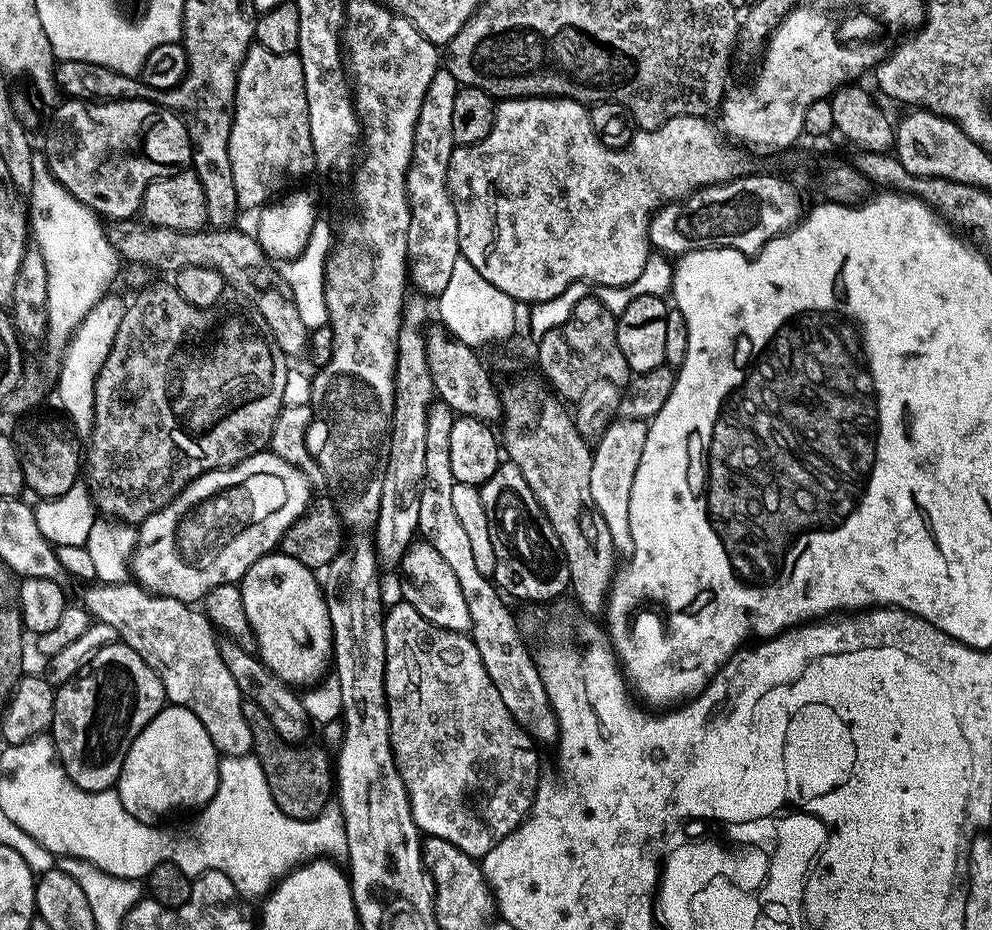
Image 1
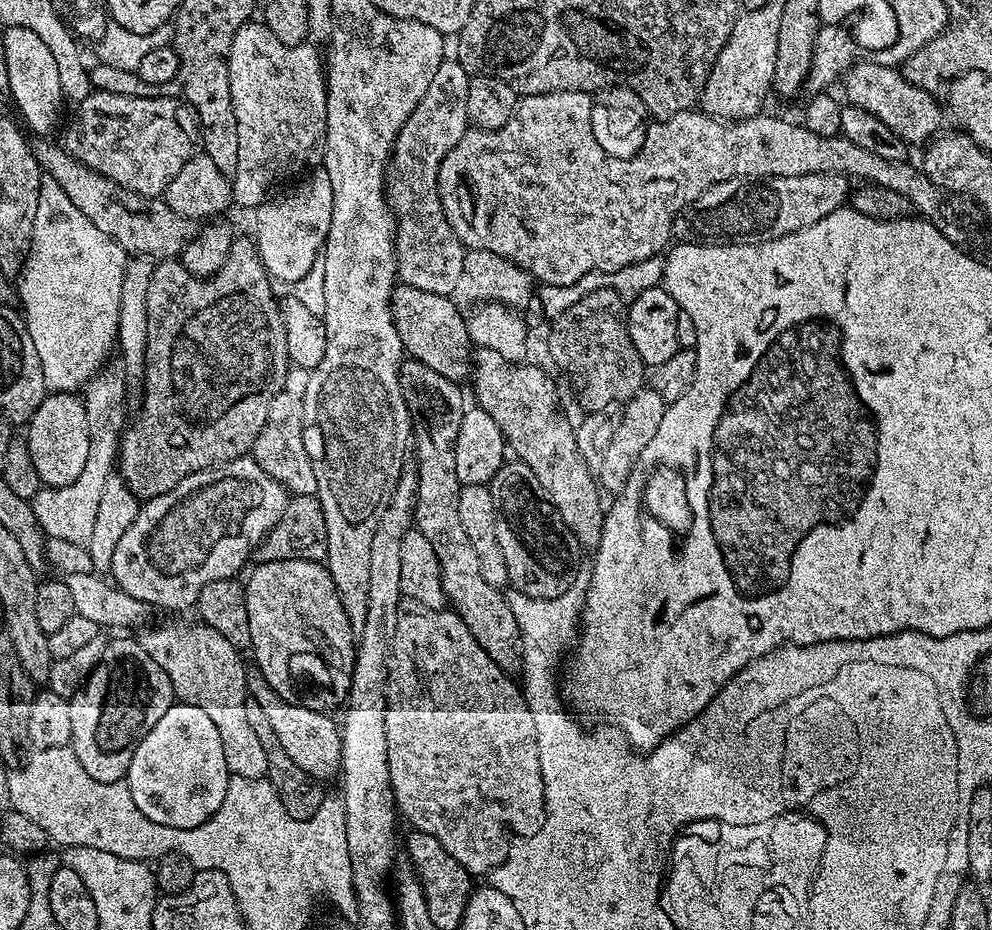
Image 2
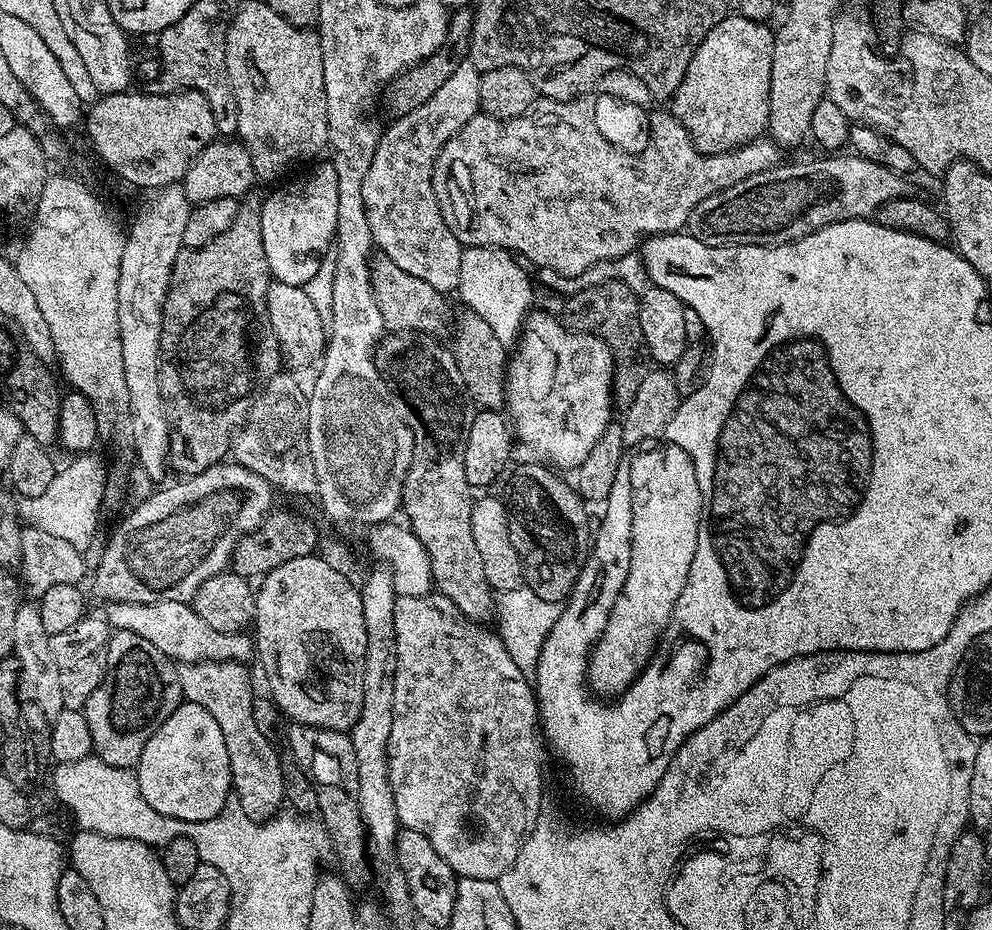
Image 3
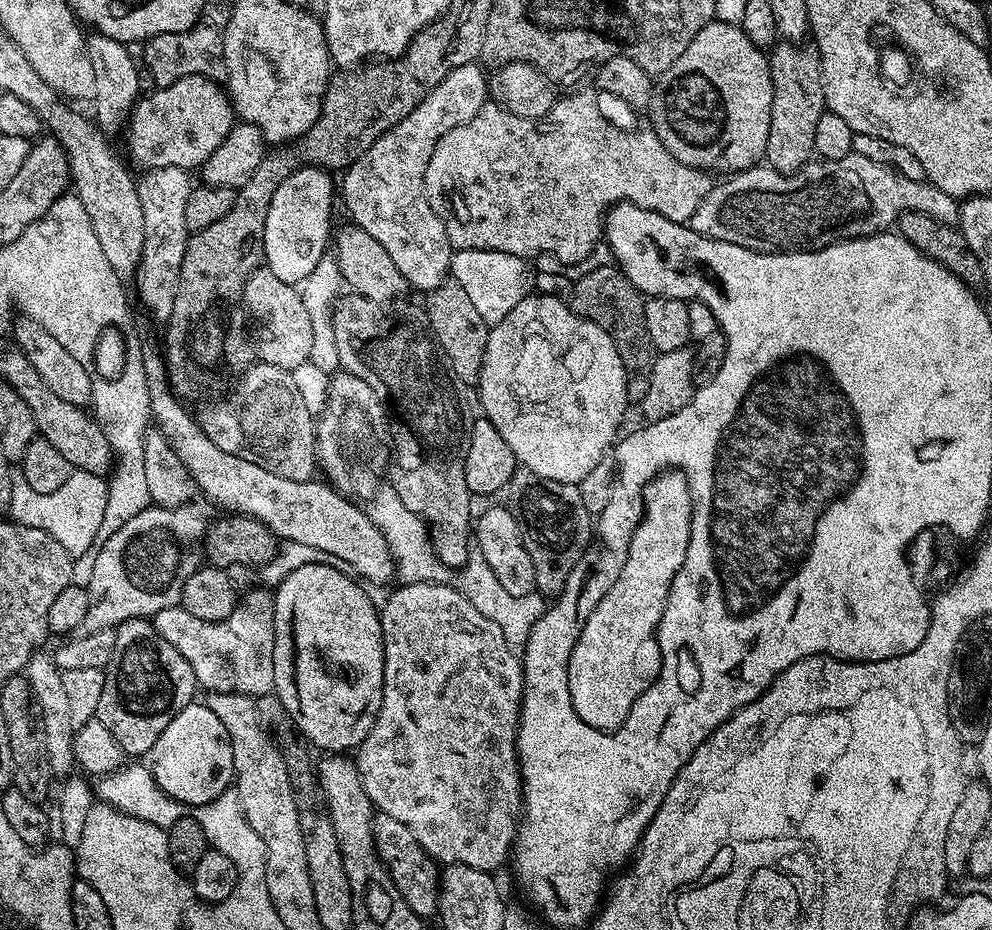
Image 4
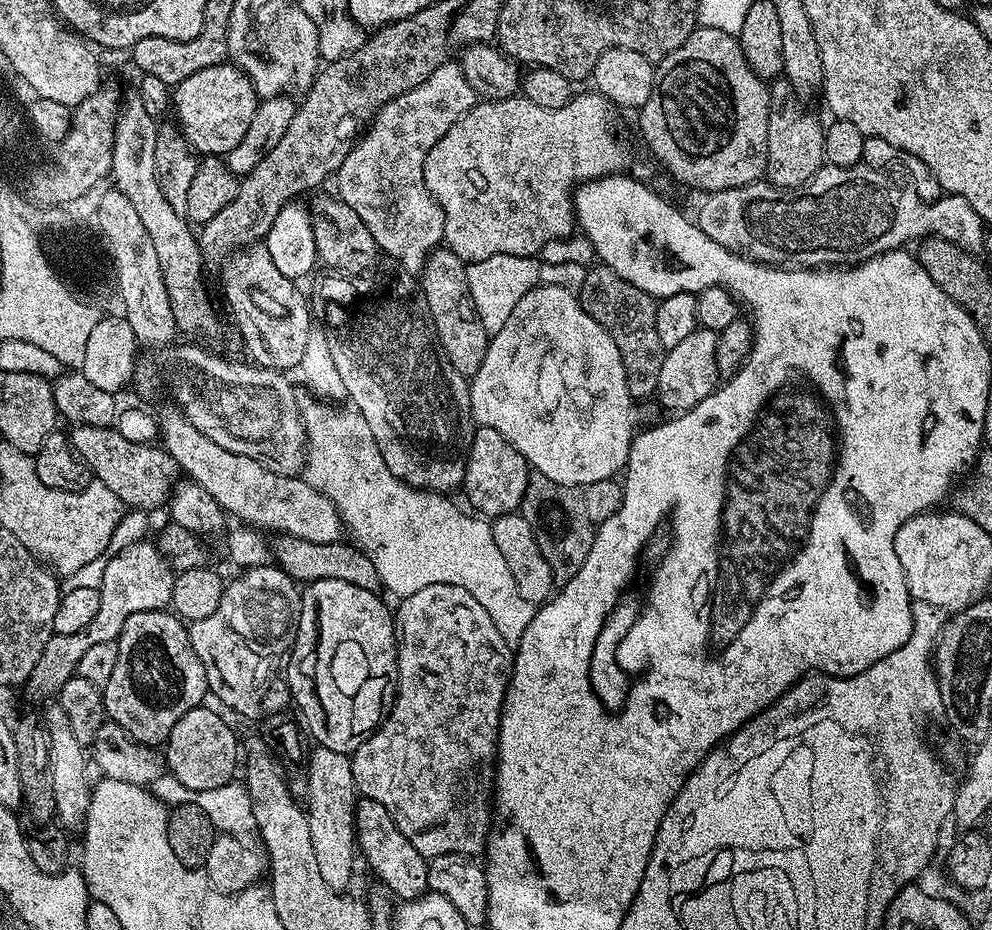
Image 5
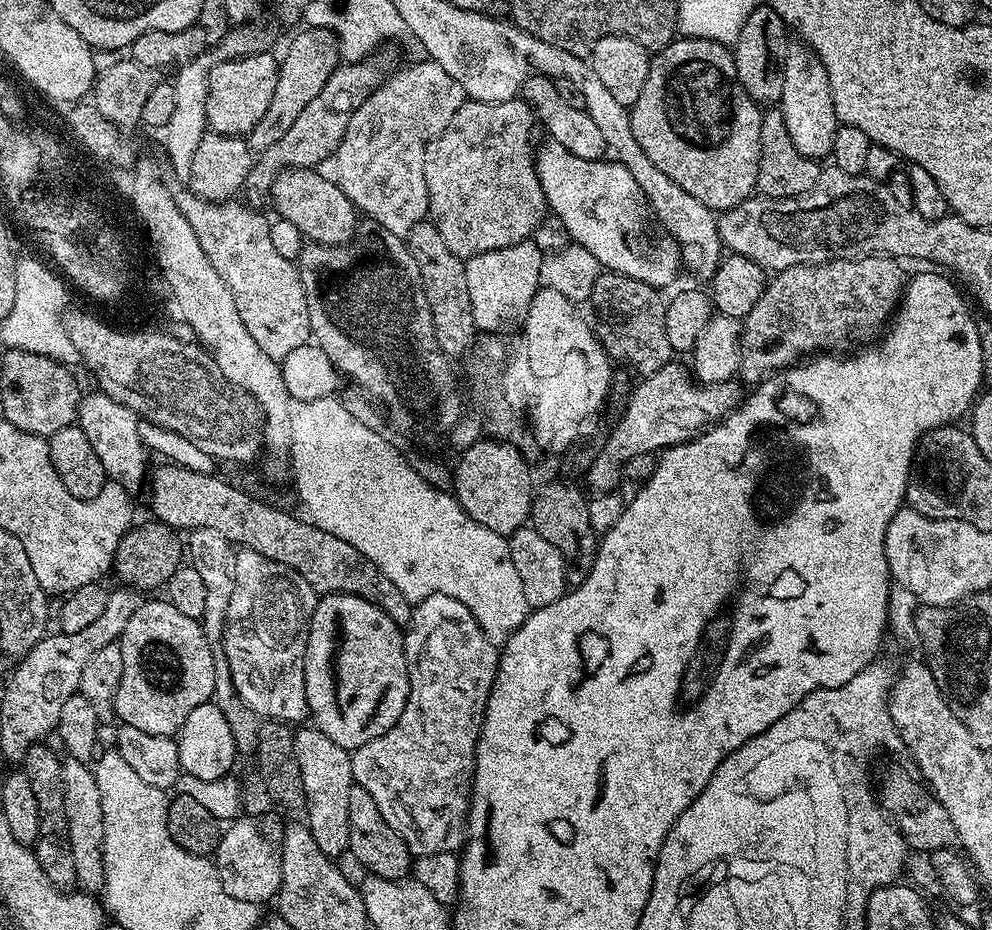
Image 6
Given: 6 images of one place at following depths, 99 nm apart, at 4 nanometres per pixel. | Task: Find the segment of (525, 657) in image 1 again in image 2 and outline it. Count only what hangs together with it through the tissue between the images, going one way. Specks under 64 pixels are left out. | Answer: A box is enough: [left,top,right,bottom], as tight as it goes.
[400,358,520,674]

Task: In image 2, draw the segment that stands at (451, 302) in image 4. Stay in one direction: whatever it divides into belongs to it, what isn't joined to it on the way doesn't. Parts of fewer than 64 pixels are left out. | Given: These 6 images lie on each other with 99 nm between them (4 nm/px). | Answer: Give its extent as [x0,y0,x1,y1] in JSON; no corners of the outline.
[470,348,606,550]

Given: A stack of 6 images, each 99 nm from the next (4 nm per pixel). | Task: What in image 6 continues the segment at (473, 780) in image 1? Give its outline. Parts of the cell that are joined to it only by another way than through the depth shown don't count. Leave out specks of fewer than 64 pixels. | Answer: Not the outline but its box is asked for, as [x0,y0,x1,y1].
[351,592,500,857]

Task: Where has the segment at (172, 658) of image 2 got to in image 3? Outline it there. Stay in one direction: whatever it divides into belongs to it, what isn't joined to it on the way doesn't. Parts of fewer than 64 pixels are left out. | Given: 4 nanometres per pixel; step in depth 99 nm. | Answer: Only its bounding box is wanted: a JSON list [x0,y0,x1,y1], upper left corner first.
[176,660,285,822]

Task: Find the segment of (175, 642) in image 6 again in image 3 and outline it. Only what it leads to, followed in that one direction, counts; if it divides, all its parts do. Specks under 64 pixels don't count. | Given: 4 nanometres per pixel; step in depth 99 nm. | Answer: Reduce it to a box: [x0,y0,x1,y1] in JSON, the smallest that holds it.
[82,631,184,769]

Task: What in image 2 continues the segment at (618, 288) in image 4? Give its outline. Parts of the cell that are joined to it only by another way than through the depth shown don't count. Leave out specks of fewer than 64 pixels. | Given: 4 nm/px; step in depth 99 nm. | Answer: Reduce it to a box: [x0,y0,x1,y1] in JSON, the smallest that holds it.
[548,289,646,412]

